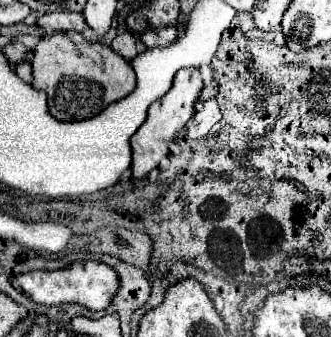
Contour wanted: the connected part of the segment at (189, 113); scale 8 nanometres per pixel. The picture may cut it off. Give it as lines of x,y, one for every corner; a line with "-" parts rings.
180,70
176,74
174,84
168,90
168,94
164,94
164,98
156,100
148,108
148,118
146,118
144,126
140,126
140,130
136,130
136,134
132,136
132,178
144,178
150,170
158,168
158,164
164,156
170,154
168,144
172,144
176,132
182,130
186,126
186,122
194,116
194,102
198,100
200,90
202,90
200,72
198,70

